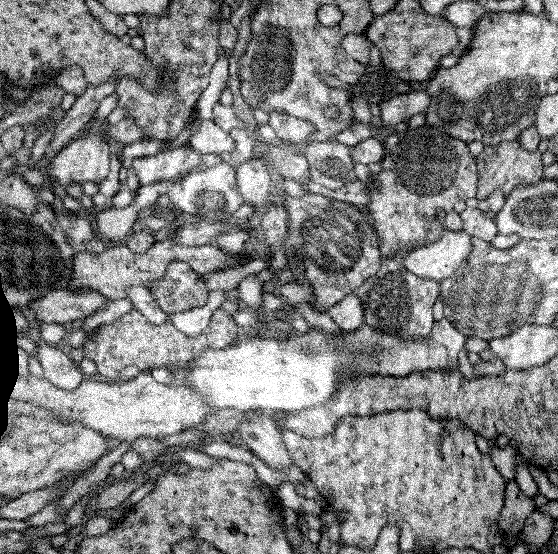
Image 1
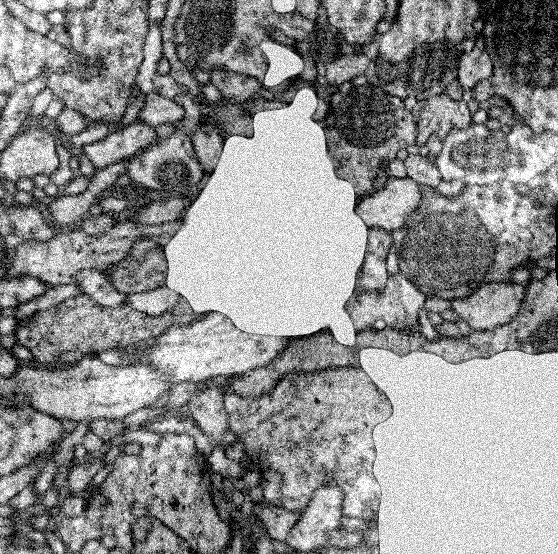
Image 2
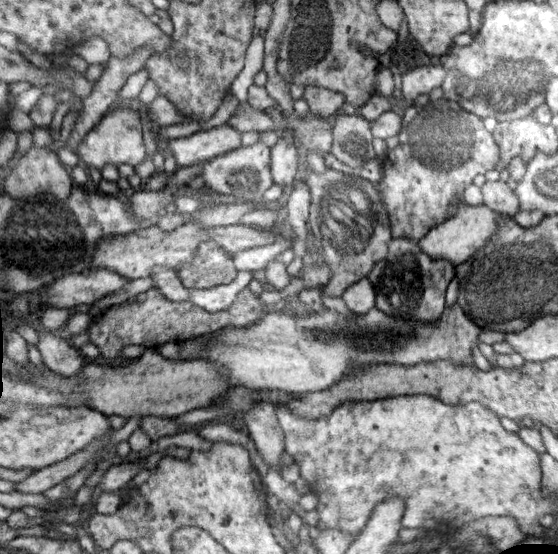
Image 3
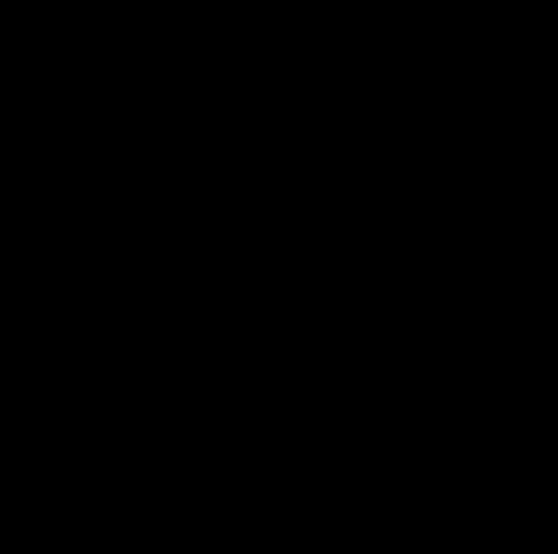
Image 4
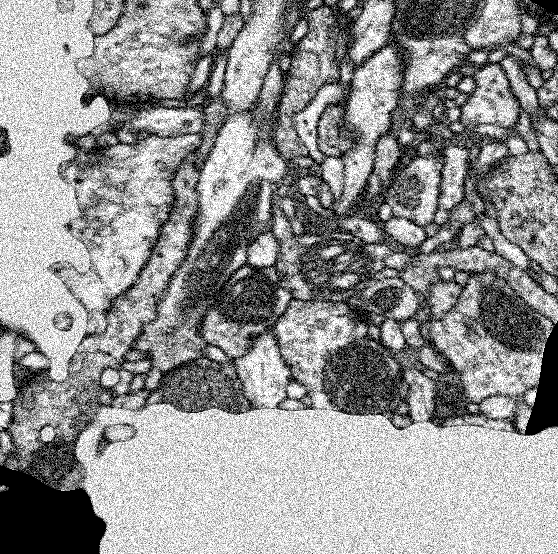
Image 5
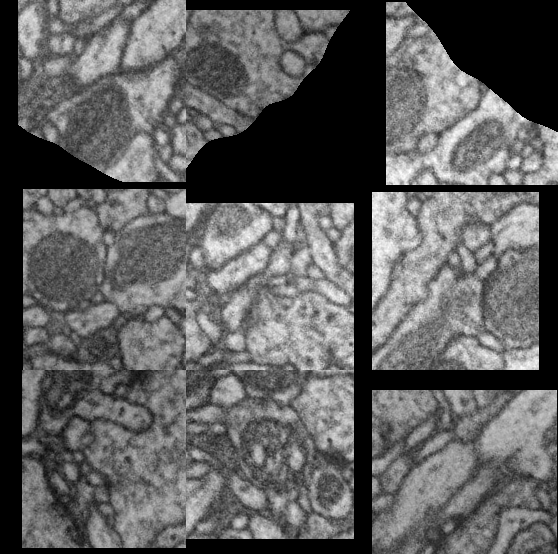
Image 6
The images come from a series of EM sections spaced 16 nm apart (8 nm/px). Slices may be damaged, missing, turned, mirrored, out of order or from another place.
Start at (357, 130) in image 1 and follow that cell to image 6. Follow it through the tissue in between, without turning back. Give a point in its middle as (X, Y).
(31, 335)

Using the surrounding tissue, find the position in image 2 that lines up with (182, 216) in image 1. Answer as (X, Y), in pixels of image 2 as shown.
(148, 193)

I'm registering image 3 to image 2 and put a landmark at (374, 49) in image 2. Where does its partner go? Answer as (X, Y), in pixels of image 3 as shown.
(452, 61)

